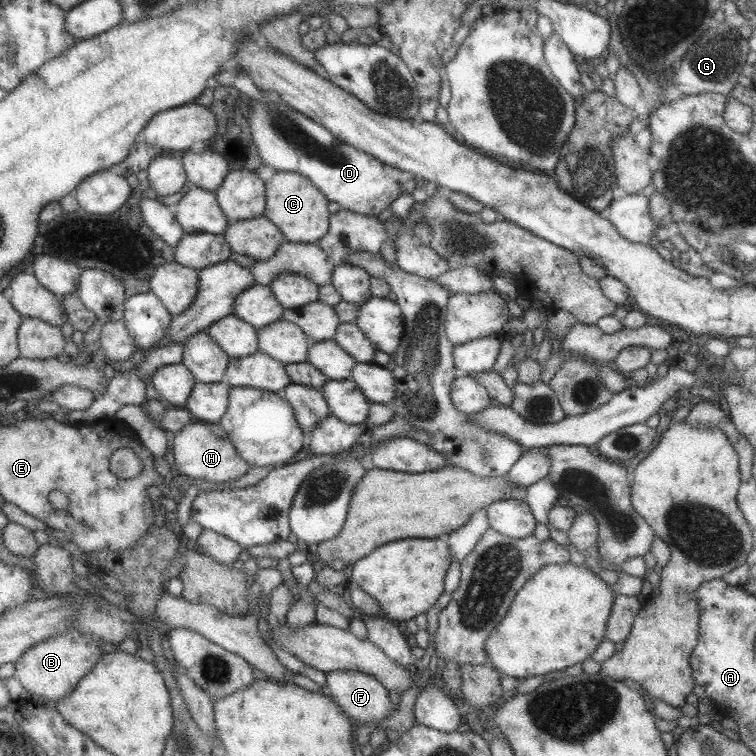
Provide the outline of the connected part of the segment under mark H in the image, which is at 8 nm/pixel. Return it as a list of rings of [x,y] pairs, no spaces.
[[[198,419],[188,420],[183,428],[172,434],[173,460],[179,474],[198,478],[206,482],[232,482],[241,478],[250,466],[238,455],[227,434],[218,423],[207,423]]]

